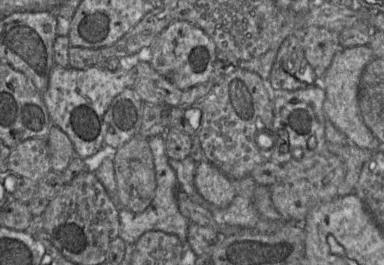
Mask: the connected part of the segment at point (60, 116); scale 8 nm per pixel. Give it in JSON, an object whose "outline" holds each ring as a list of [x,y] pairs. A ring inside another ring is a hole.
{"outline":[[[127,60],[118,69],[111,71],[91,66],[86,69],[74,69],[54,65],[50,71],[47,89],[42,93],[42,100],[52,124],[65,132],[73,143],[75,154],[85,159],[104,146],[106,123],[104,115],[113,100],[125,88],[134,84],[134,60]]]}

